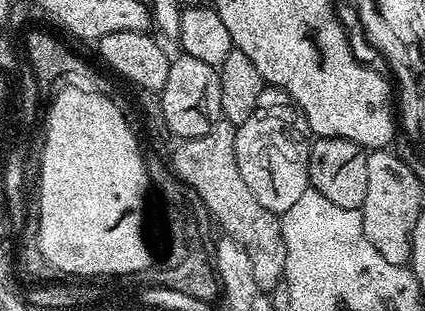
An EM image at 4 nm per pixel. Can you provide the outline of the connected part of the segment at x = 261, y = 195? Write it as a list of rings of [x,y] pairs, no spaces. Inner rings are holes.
[[[293,104],[270,105],[259,108],[243,125],[235,128],[236,167],[244,175],[244,183],[252,190],[252,195],[268,207],[268,211],[279,215],[288,211],[300,195],[310,189],[308,175],[308,155],[312,144],[310,124],[301,109]]]

